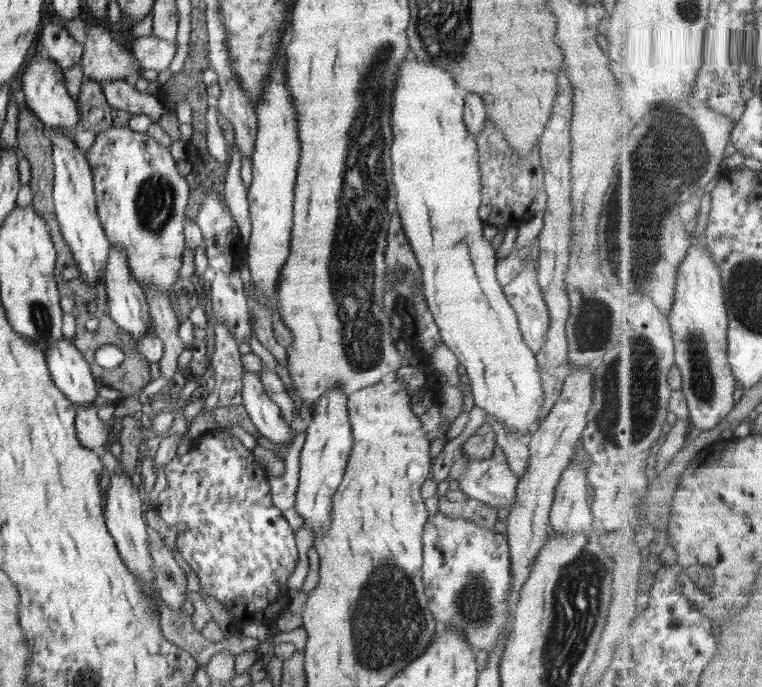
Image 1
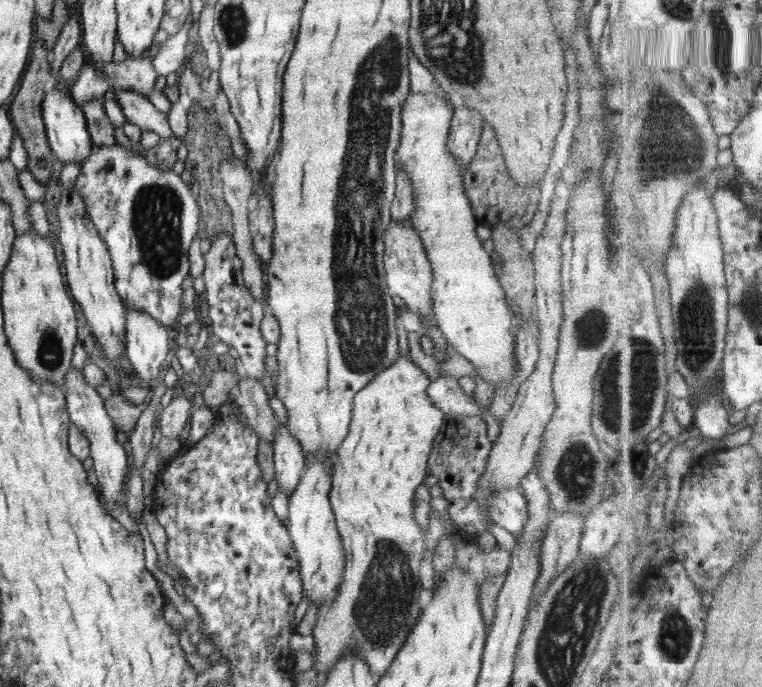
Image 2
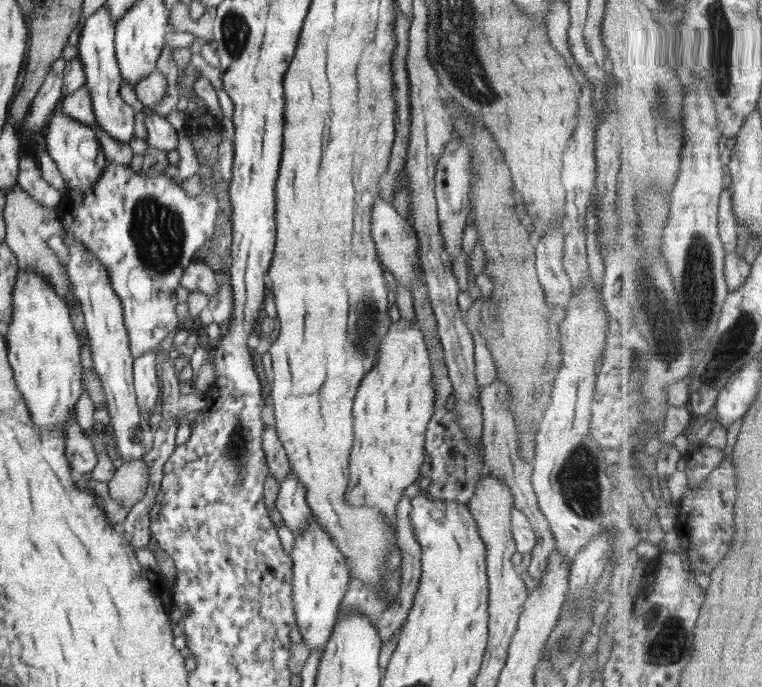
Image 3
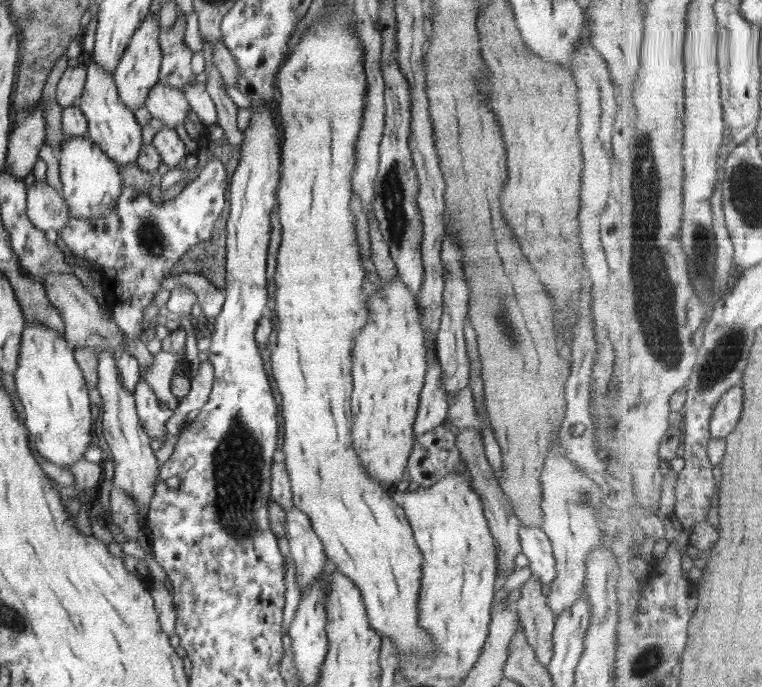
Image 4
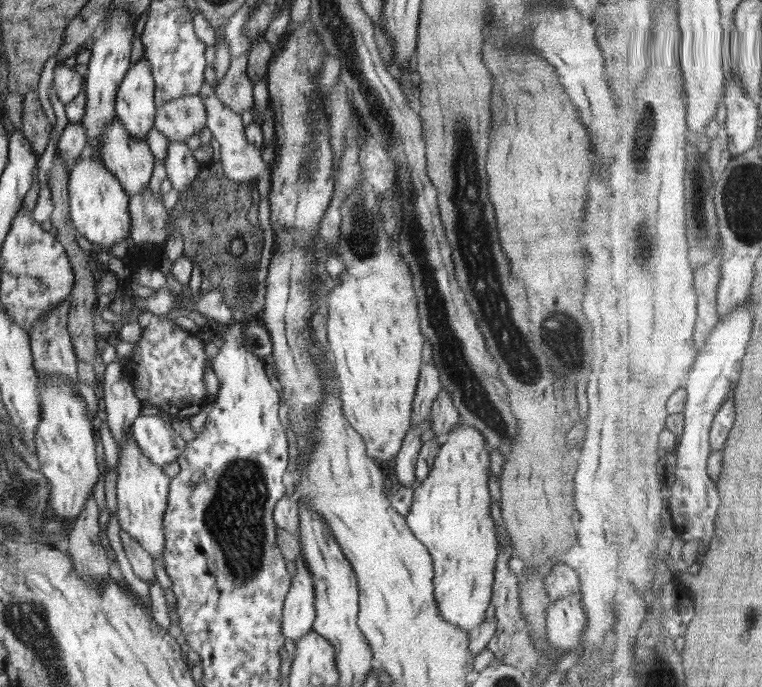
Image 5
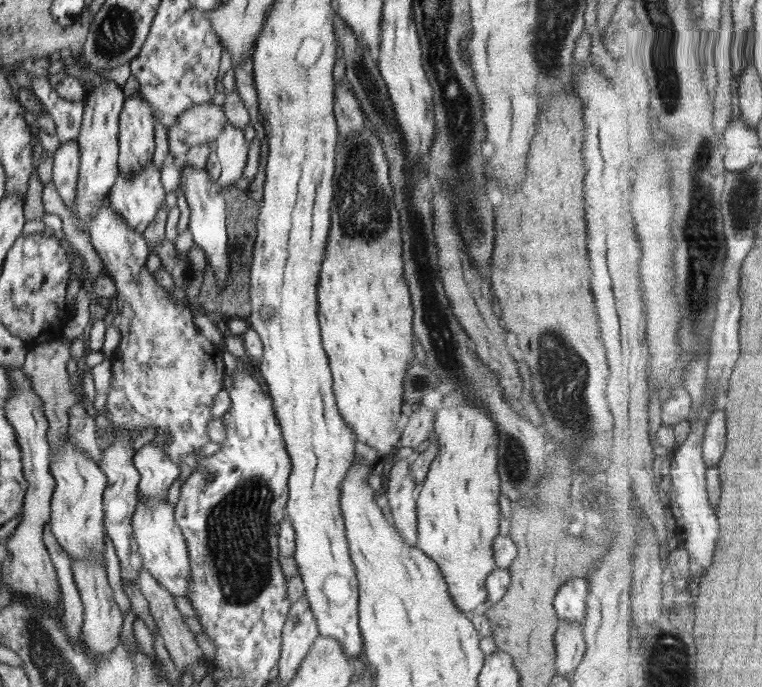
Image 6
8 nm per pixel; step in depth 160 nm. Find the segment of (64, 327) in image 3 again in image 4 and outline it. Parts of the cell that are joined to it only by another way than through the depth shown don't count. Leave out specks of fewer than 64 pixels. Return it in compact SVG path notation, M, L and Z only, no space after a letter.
M38 321L25 322L19 344L17 367L13 376L18 398L24 406L25 425L32 445L46 460L56 462L60 466L68 466L71 470L71 464L84 457L89 442L95 440L88 388L83 372L74 358L74 348L56 329L51 329Z

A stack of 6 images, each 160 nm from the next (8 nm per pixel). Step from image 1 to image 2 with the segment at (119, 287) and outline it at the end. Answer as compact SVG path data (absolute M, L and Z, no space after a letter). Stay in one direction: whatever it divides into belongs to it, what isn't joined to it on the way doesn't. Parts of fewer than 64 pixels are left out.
M123 303L125 310L125 347L126 356L133 366L132 372L142 381L156 380L165 371L166 354L168 354L168 330L147 312L133 309Z

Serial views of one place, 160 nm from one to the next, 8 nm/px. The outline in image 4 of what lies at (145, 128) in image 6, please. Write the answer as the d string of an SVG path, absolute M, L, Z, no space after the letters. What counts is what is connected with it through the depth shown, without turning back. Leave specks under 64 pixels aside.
M148 13L142 24L138 26L138 30L134 31L134 36L130 38L130 44L126 46L126 52L113 74L118 96L132 112L140 106L145 106L148 92L159 82L162 50L158 44L158 30L160 30L159 14Z

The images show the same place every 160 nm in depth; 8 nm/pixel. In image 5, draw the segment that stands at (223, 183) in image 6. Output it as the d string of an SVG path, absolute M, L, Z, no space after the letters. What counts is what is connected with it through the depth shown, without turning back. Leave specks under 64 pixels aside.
M215 95L203 98L203 103L207 116L205 126L210 129L213 137L218 140L220 147L221 159L216 167L228 180L236 184L259 178L260 196L262 198L268 198L271 189L271 170L261 158L261 150L254 148L248 143L241 115L236 114L231 108L228 108L220 99L217 99Z

